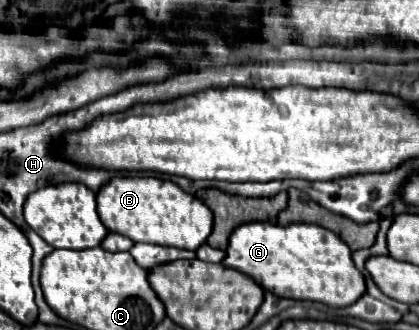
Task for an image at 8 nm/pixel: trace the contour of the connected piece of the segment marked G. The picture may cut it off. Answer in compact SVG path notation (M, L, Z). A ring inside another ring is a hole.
M248 223L232 233L226 249L224 267L232 267L256 283L262 289L290 299L320 301L330 307L348 307L366 293L366 281L352 263L352 251L332 231L318 225L268 225Z

